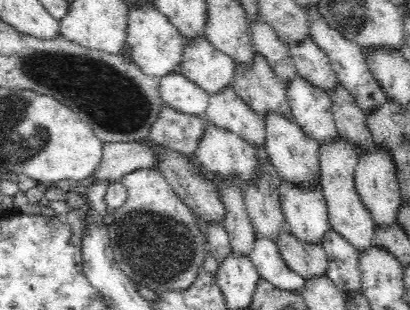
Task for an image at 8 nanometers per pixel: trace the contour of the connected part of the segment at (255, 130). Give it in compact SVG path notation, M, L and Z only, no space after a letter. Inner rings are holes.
M231 87L209 96L205 119L216 128L236 133L253 147L265 144L265 122Z

